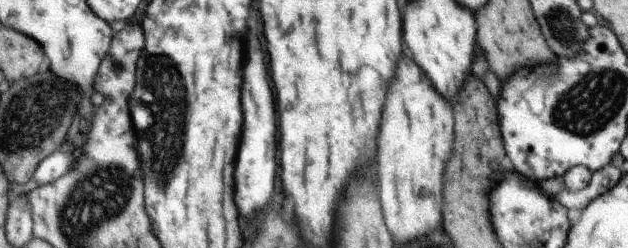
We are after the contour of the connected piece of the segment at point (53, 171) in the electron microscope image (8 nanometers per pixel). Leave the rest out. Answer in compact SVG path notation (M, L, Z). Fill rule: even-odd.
M66 141L57 152L41 161L34 180L40 186L58 181L58 179L65 176L73 168L74 159L70 143Z

